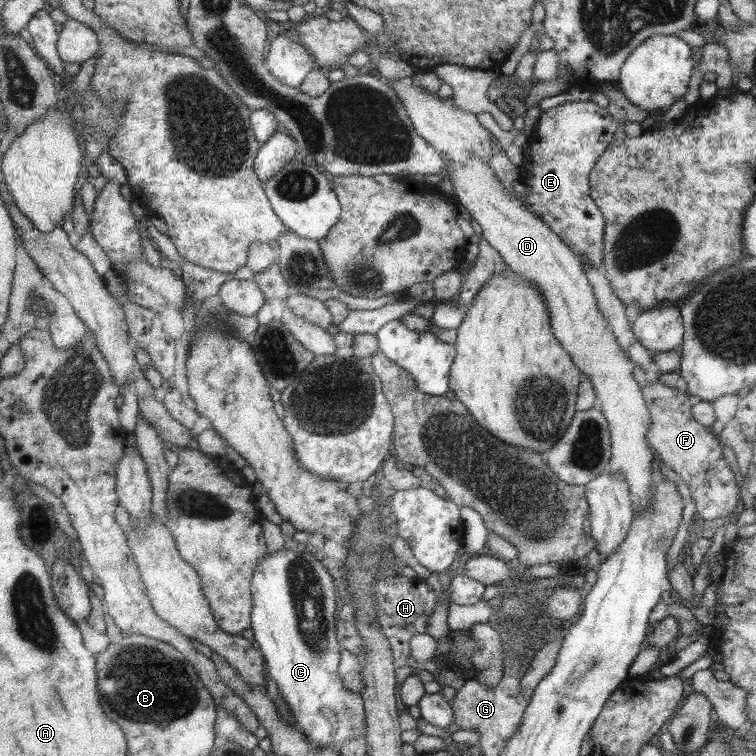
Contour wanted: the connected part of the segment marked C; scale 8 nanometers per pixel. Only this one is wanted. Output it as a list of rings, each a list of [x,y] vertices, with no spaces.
[[[279,549],[267,553],[253,569],[251,592],[252,612],[250,629],[253,640],[260,647],[269,677],[275,682],[278,693],[287,703],[295,728],[301,729],[305,739],[315,749],[338,749],[345,739],[365,736],[365,712],[359,693],[345,690],[339,676],[339,646],[335,640],[335,588],[333,578],[311,554]]]

